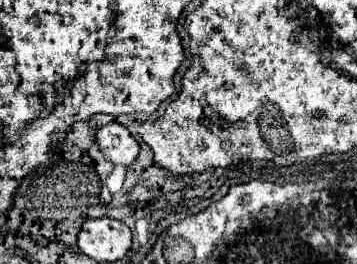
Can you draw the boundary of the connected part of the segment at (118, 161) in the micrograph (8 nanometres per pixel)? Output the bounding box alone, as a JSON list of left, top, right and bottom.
[96,121,140,167]

